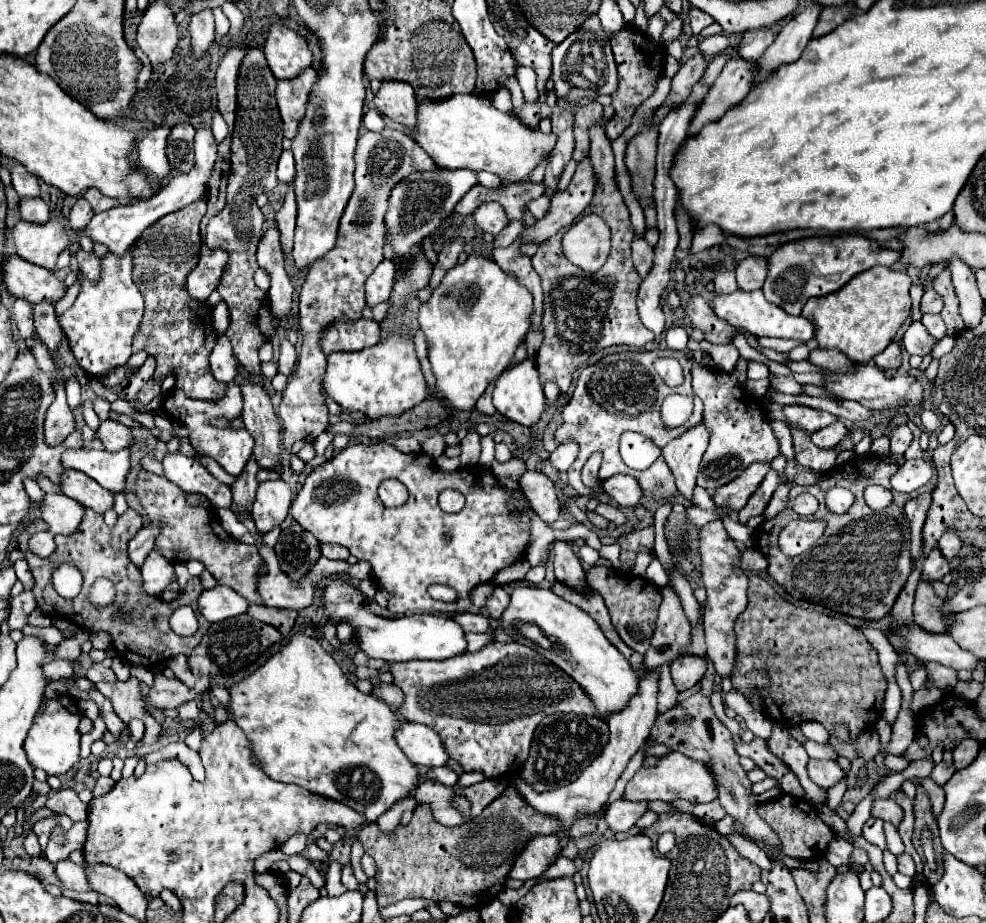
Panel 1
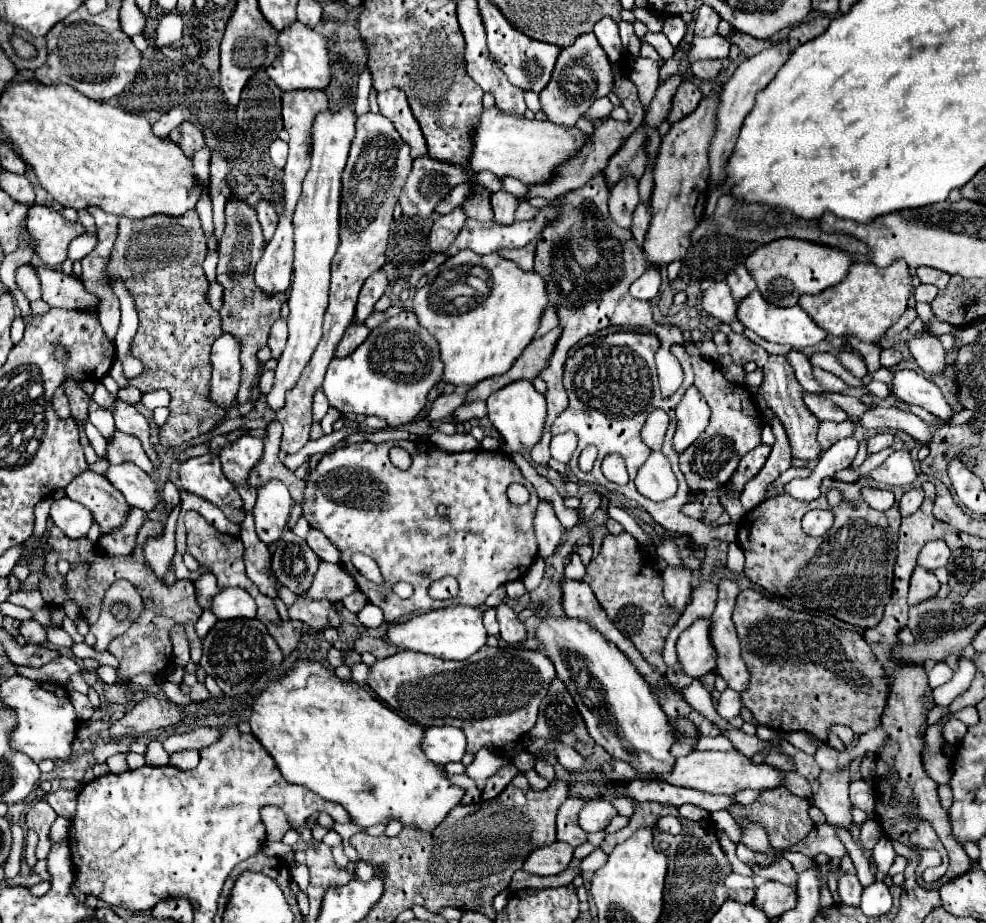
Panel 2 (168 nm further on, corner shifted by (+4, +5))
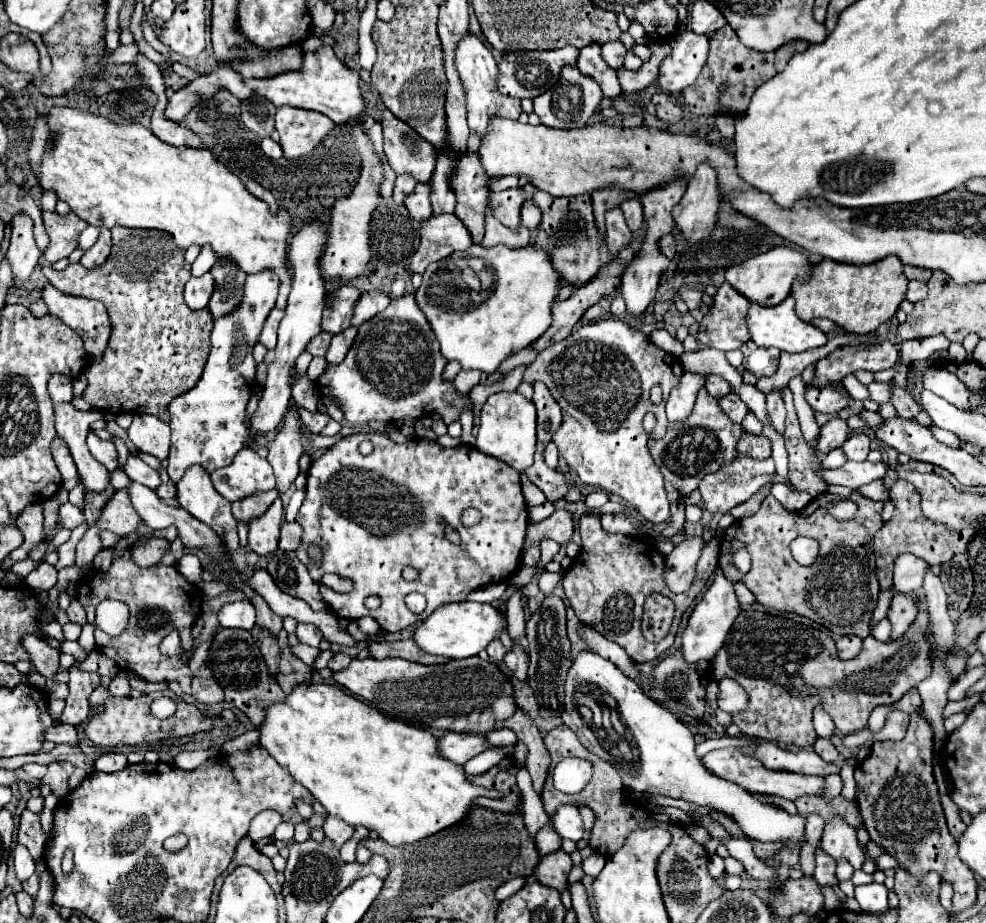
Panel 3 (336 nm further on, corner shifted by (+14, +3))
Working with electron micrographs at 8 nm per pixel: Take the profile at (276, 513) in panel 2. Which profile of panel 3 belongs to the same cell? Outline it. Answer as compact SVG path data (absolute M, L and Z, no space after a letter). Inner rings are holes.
M276 498L270 510L262 518L256 518L250 522L250 534L248 534L248 546L260 554L272 554L278 548L278 532L280 532L280 522L282 522L282 500Z

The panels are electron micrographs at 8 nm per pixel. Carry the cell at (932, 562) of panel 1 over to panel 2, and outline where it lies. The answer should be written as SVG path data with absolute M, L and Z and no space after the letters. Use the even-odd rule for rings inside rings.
M916 566L914 572L912 572L912 578L910 578L908 604L916 604L920 600L932 598L932 596L938 594L938 590L940 590L940 582L938 582L936 574L922 568L922 566Z

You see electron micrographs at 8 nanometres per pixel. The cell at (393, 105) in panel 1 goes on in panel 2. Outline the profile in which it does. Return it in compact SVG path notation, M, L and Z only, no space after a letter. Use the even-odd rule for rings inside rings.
M392 88L392 90L378 92L378 106L380 106L380 114L384 114L396 126L396 130L400 132L404 142L410 144L412 158L426 154L424 136L422 136L420 126L408 106L404 90Z

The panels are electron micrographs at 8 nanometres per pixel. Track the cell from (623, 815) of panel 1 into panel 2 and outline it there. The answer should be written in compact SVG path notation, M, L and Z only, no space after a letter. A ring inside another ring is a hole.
M590 800L580 812L580 826L586 832L598 832L598 830L604 830L616 814L618 812L610 802L606 802L606 800Z

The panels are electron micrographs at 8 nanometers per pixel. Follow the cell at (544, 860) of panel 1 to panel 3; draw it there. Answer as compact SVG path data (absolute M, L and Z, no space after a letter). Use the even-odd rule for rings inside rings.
M556 850L540 860L534 874L538 880L550 888L566 890L568 888L568 874L572 868L572 860L564 850Z

